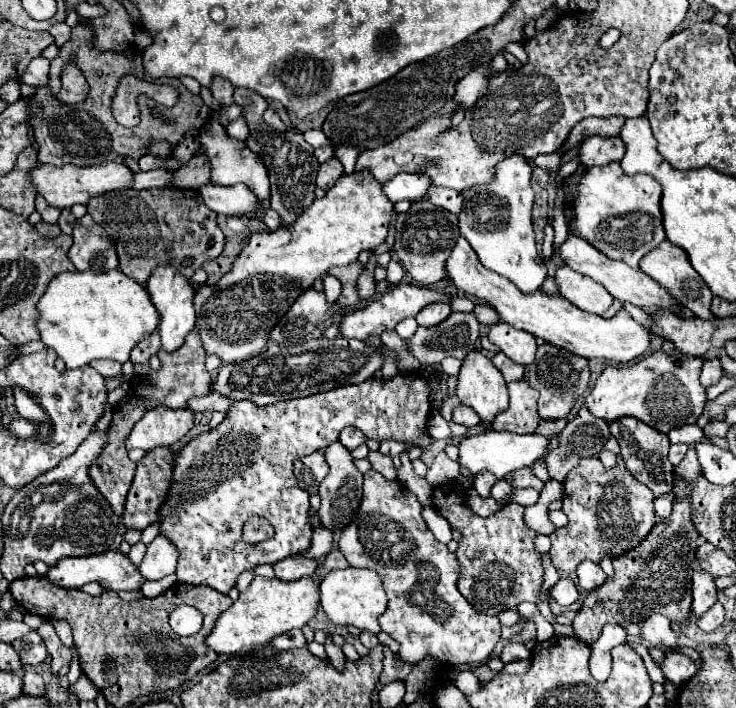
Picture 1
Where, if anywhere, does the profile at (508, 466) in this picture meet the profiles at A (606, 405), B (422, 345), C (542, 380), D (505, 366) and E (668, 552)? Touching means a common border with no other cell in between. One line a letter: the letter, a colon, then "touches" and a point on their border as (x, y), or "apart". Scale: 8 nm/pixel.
A: apart
B: apart
C: apart
D: apart
E: apart

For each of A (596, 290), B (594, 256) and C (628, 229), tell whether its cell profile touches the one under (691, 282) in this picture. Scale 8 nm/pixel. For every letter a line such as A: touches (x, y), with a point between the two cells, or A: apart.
A: apart
B: touches (659, 284)
C: touches (650, 251)

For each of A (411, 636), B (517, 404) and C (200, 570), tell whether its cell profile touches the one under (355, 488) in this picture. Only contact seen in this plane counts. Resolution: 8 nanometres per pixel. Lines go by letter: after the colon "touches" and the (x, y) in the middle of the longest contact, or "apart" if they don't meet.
A: touches (359, 503)
B: apart
C: touches (328, 445)

